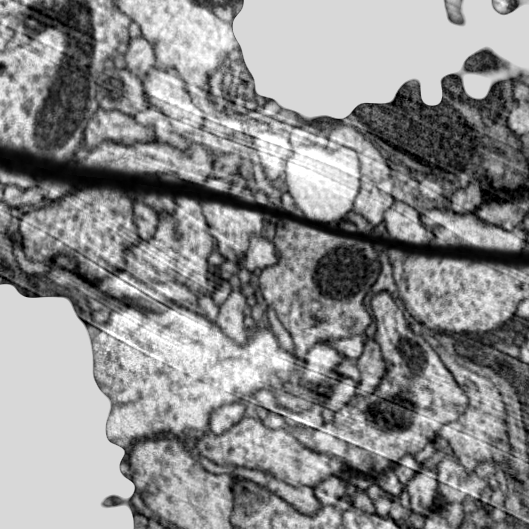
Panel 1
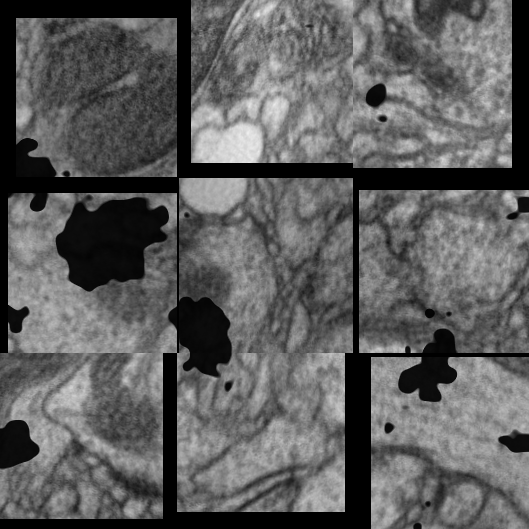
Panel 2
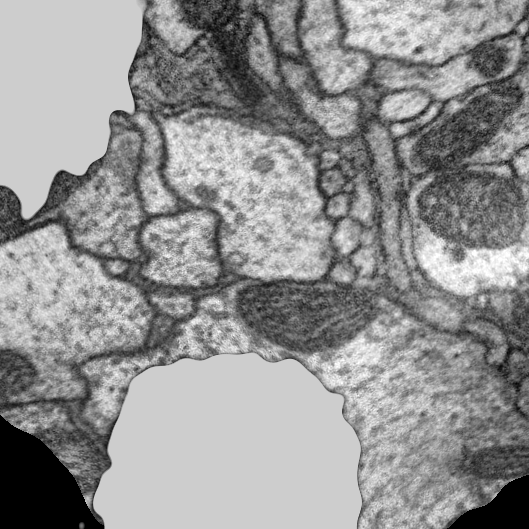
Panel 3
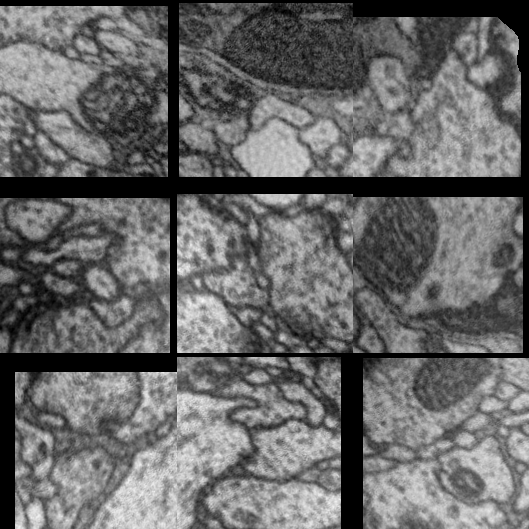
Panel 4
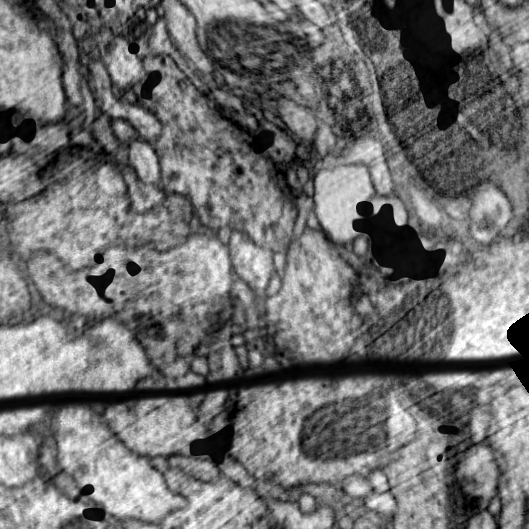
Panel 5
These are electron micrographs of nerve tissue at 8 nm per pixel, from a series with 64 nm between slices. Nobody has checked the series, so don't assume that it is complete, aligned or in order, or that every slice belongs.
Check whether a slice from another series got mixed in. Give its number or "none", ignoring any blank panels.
3

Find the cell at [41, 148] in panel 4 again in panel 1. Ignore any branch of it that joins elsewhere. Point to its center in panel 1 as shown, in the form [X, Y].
[141, 59]

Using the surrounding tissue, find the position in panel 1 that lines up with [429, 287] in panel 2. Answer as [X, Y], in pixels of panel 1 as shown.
[105, 253]

